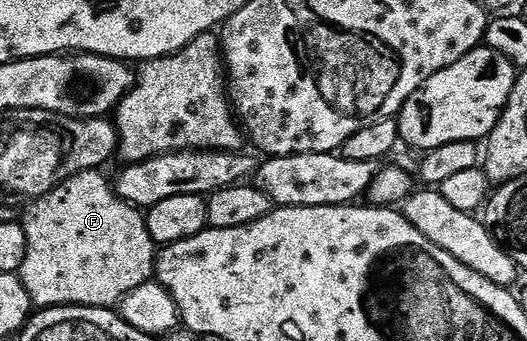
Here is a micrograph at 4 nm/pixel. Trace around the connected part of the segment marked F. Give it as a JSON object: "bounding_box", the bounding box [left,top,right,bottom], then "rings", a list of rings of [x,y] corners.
{"bounding_box":[17,170,157,309],"rings":[[[102,170],[86,171],[69,177],[61,185],[53,188],[49,194],[34,200],[27,212],[22,212],[21,226],[27,238],[27,256],[17,272],[22,279],[25,289],[29,293],[32,304],[36,308],[46,309],[49,307],[110,307],[122,304],[124,297],[133,289],[150,284],[155,274],[155,260],[157,258],[157,245],[151,240],[151,234],[147,228],[147,221],[142,210],[136,209],[130,203],[120,199],[115,194],[114,186],[103,176]]]}

